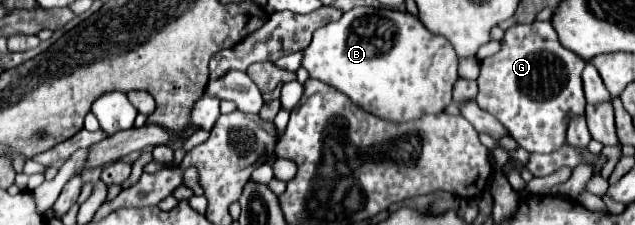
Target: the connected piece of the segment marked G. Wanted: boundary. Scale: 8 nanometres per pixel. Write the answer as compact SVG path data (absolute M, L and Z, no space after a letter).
M549 21L513 25L505 31L501 51L481 61L477 105L495 115L525 151L553 153L565 143L569 121L585 115L583 69L585 61L561 47Z

